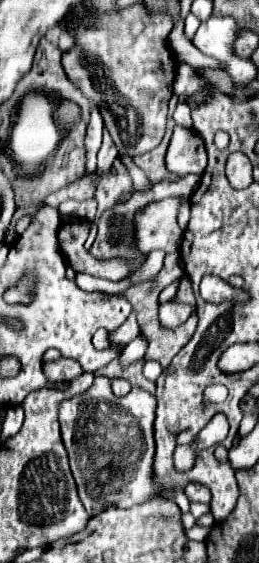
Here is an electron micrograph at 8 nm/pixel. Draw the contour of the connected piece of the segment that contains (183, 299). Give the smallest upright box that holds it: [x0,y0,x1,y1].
[172,279,196,313]

